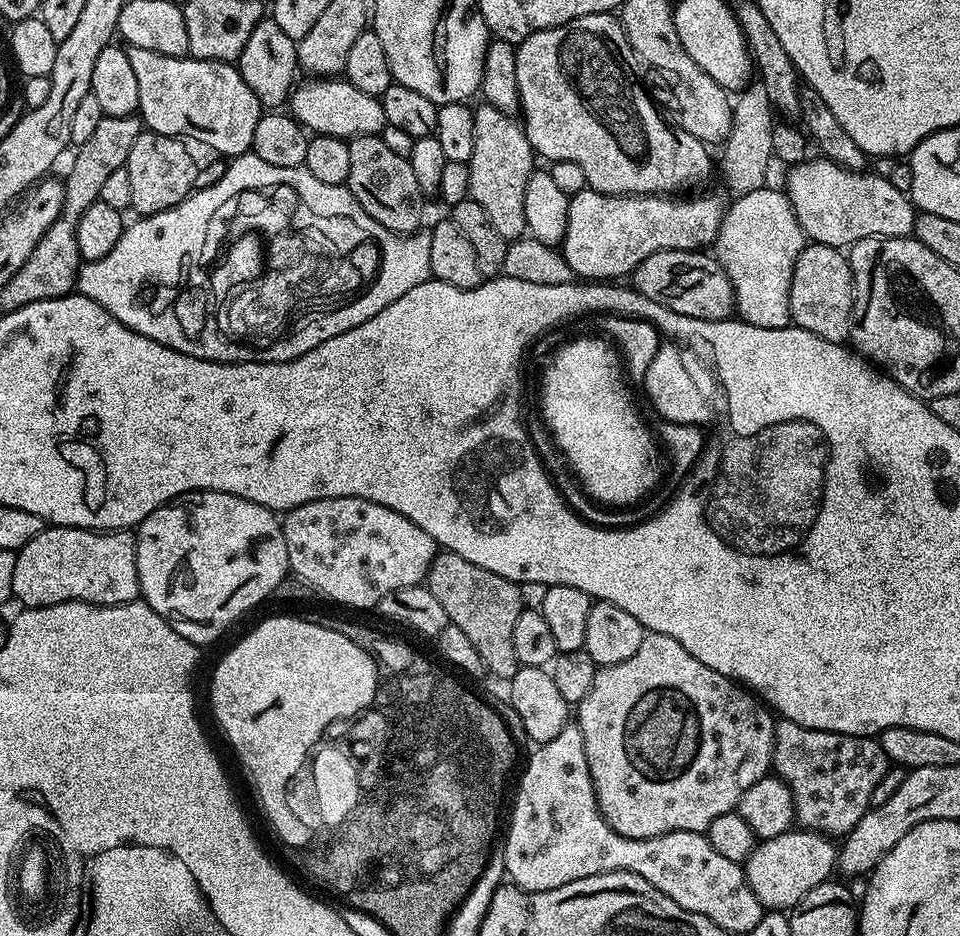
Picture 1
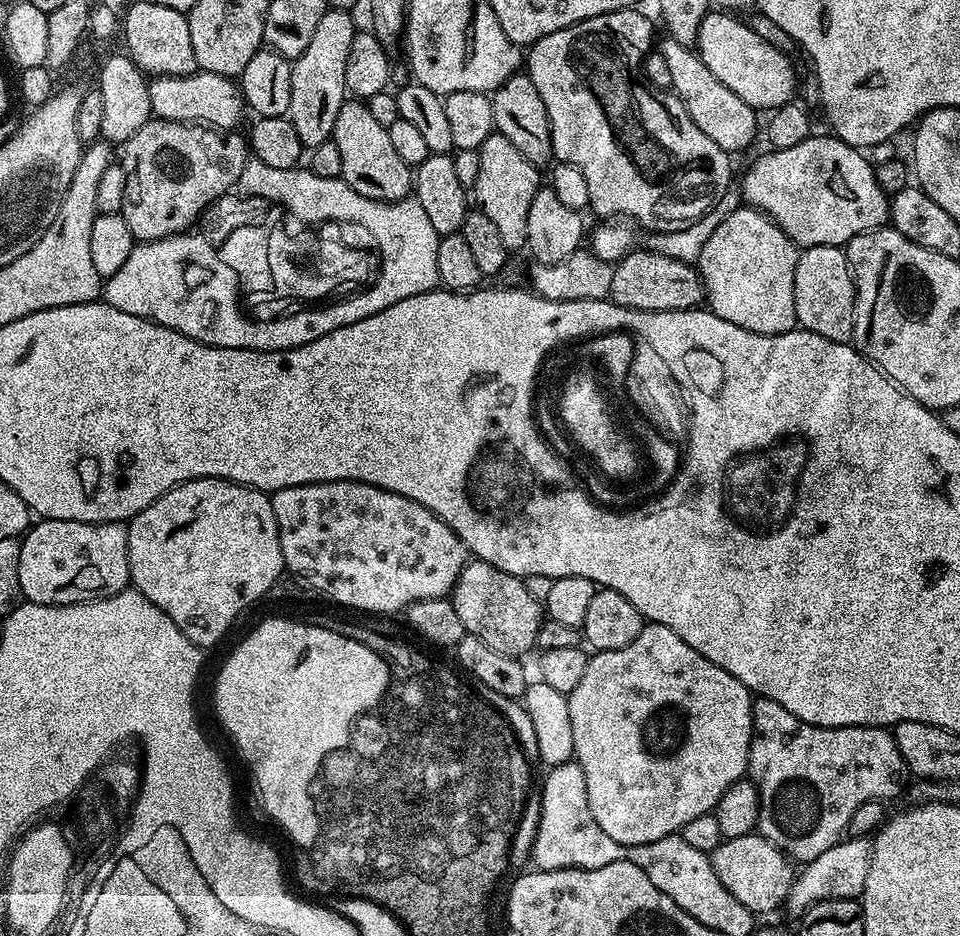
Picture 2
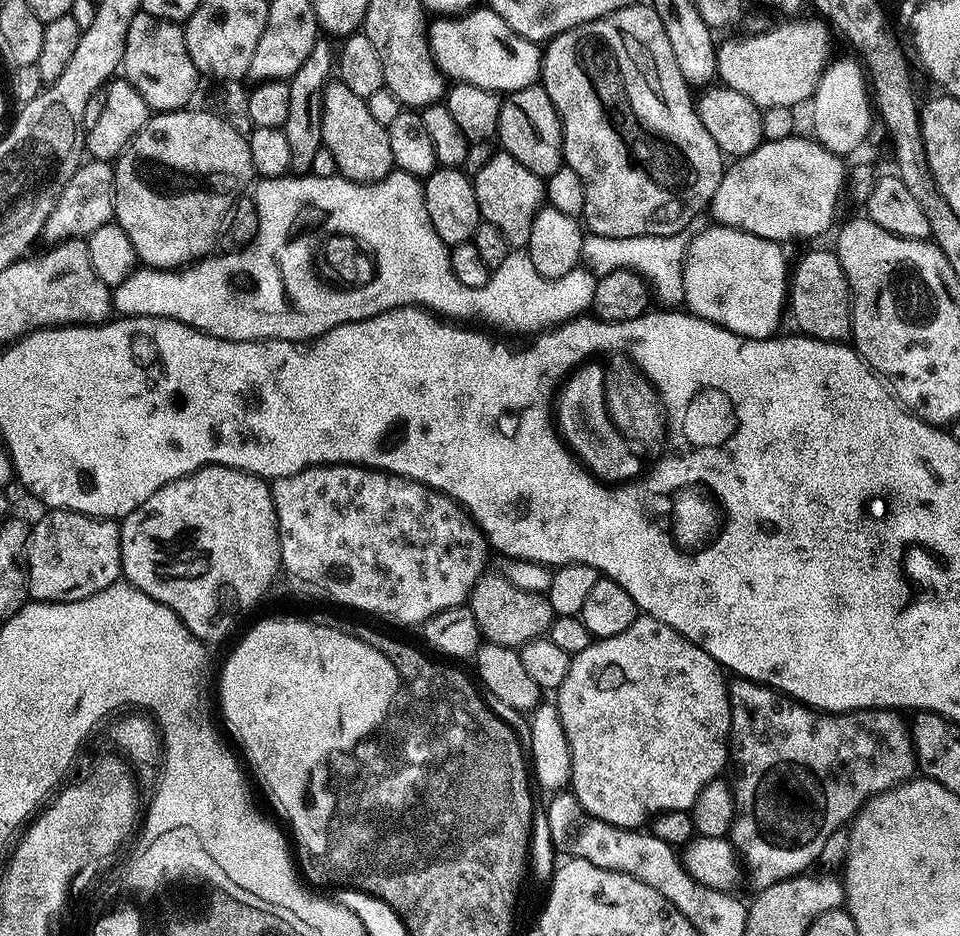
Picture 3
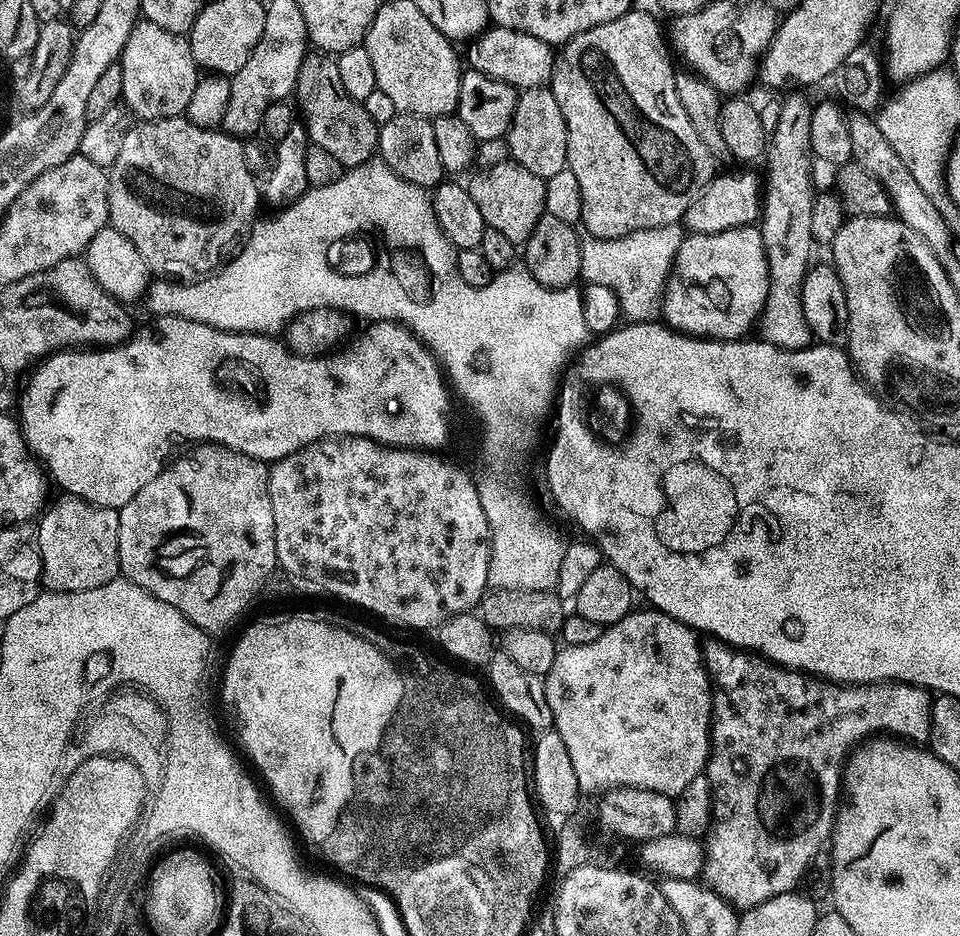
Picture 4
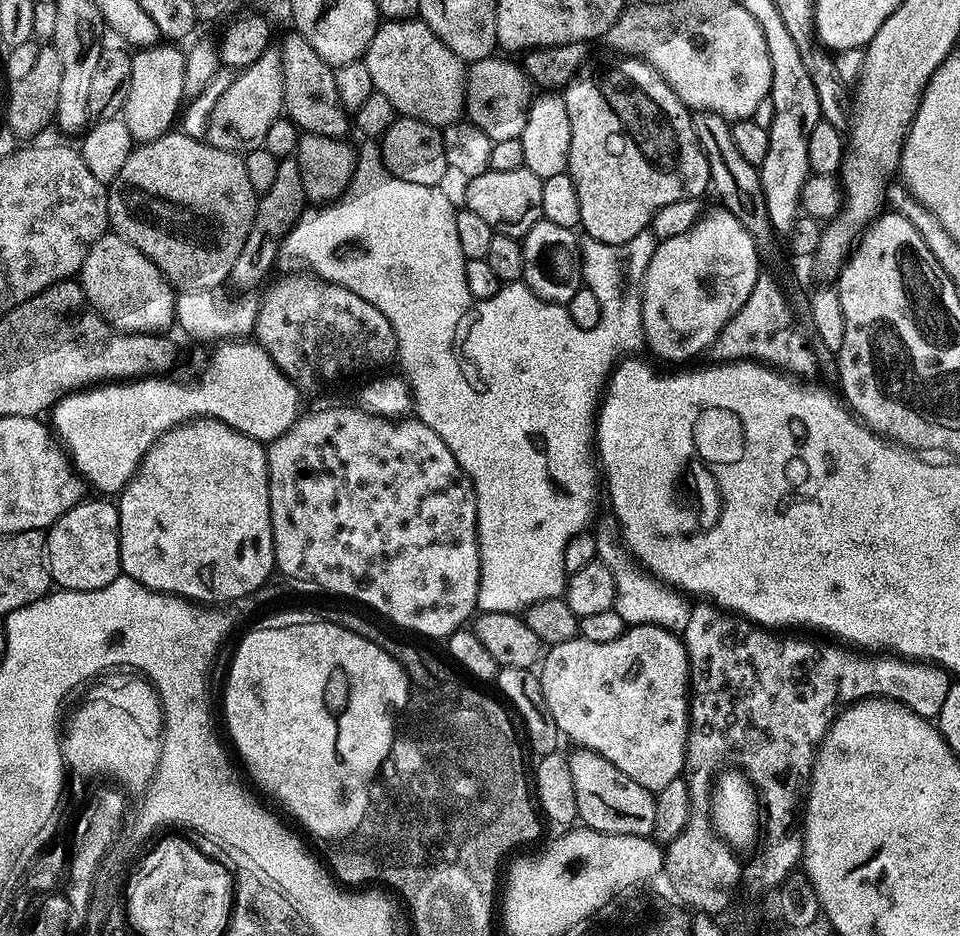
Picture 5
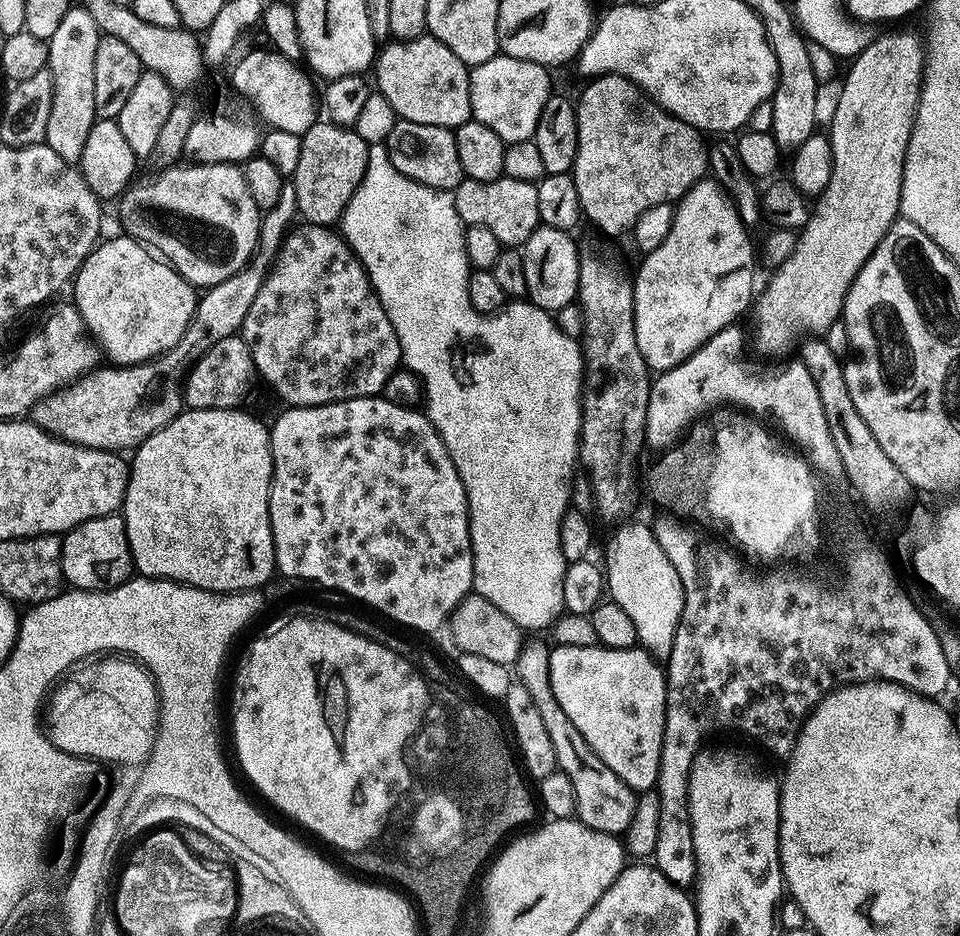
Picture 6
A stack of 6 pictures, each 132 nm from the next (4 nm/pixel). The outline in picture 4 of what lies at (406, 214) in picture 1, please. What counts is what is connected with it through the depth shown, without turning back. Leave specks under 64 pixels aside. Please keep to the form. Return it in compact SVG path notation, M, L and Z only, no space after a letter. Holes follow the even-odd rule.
M316 50L305 56L298 70L294 104L309 141L315 147L334 154L341 169L367 163L377 151L378 125L372 121L370 114L366 114L361 101L350 98L350 94L342 90L342 77L338 75L338 66L331 55Z

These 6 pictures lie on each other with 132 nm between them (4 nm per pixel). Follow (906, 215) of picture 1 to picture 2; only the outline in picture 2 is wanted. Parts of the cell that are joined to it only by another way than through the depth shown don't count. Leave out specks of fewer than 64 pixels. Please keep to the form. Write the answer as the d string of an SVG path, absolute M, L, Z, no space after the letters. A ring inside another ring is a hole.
M809 134L798 146L786 150L768 150L744 172L744 181L738 185L743 203L770 217L801 249L835 244L846 246L858 234L871 232L889 223L890 196L878 184L875 167L861 149L839 140L835 134Z

